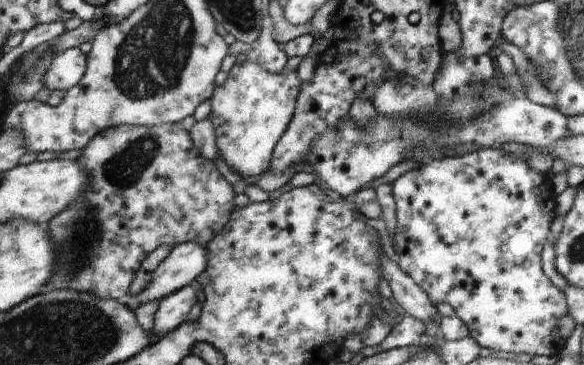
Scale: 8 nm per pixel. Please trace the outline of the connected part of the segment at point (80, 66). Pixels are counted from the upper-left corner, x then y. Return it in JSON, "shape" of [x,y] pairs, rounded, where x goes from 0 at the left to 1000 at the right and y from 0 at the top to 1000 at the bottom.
{"shape":[[[135,129],[118,132],[91,156],[86,195],[77,200],[77,238],[87,249],[115,249],[132,233],[149,195],[149,153]]]}

